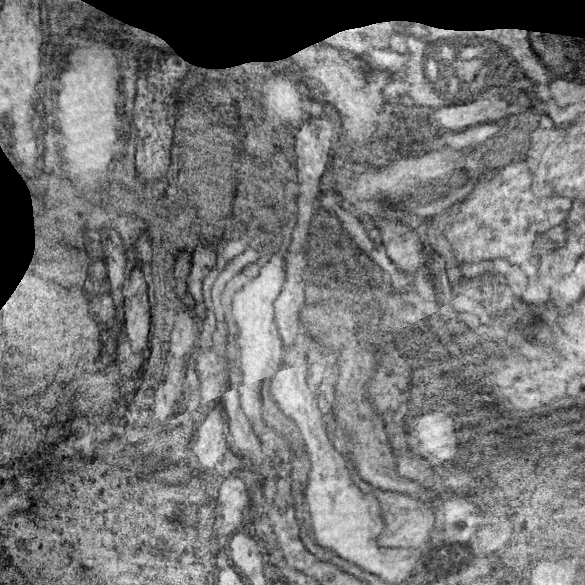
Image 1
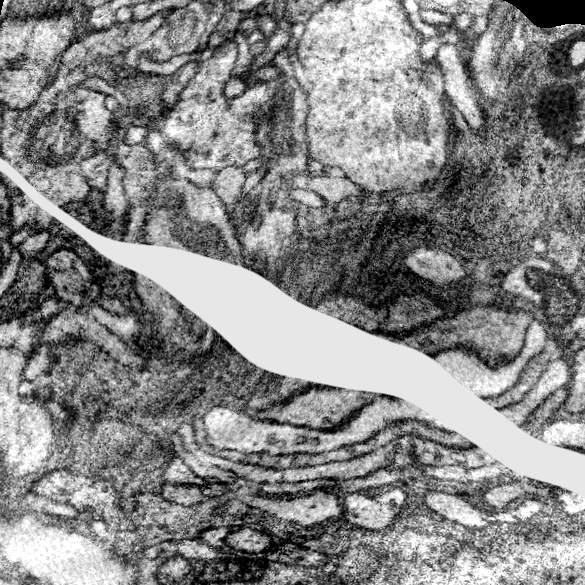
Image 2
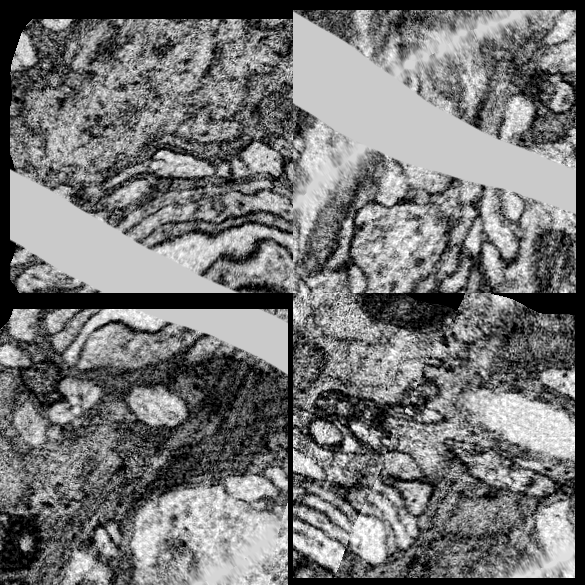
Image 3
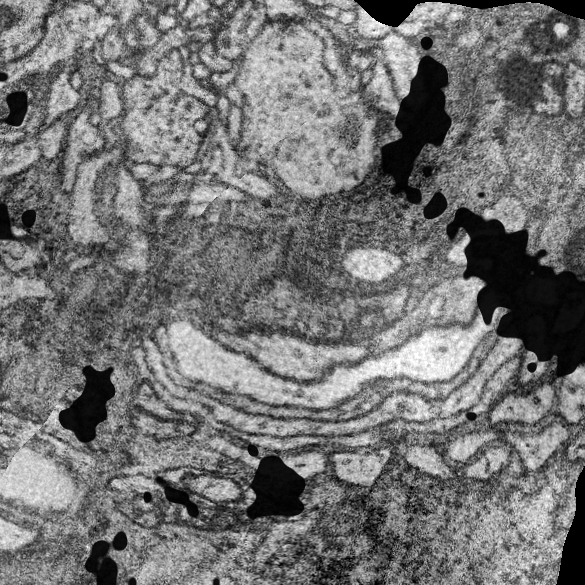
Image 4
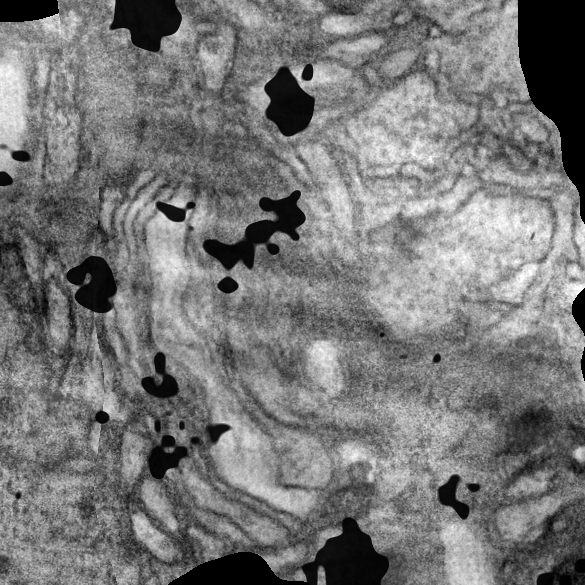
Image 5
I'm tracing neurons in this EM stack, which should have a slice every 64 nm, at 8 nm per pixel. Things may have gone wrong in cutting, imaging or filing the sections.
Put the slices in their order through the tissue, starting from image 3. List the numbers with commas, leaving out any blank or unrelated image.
3, 2, 4, 5, 1

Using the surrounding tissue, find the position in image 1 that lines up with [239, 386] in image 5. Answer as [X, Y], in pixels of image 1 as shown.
[338, 453]

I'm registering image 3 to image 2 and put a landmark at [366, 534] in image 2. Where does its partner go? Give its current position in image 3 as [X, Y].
[270, 140]

